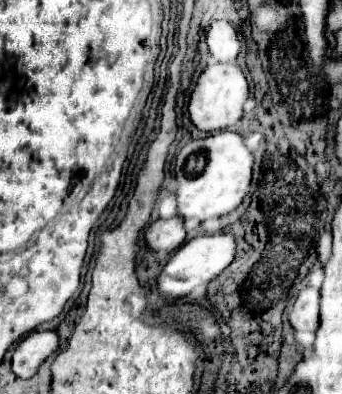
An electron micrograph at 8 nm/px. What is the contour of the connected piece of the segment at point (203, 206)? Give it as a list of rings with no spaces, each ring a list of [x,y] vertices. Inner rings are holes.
[[[219,131],[205,139],[189,141],[177,155],[175,163],[175,179],[179,181],[177,189],[179,215],[183,215],[183,219],[207,221],[235,211],[251,189],[253,163],[255,163],[253,153],[247,149],[243,137],[235,131]],[[199,155],[205,159],[205,169],[201,173],[195,173],[195,159]]]

